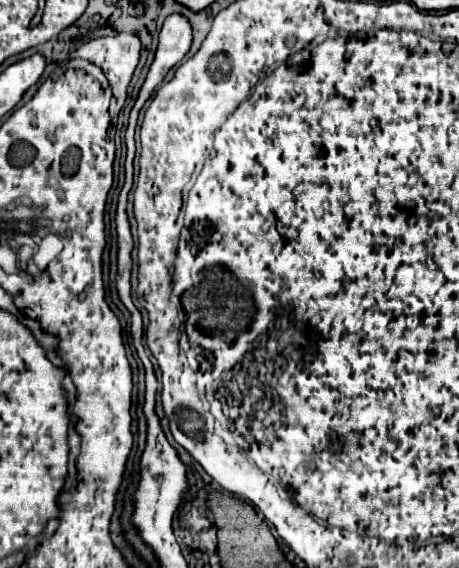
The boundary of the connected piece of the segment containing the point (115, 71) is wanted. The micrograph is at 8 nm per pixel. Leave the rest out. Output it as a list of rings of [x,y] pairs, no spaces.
[[[115,34],[91,40],[81,46],[75,56],[101,66],[117,102],[125,102],[121,98],[127,98],[127,86],[141,58],[141,40],[135,34]]]

